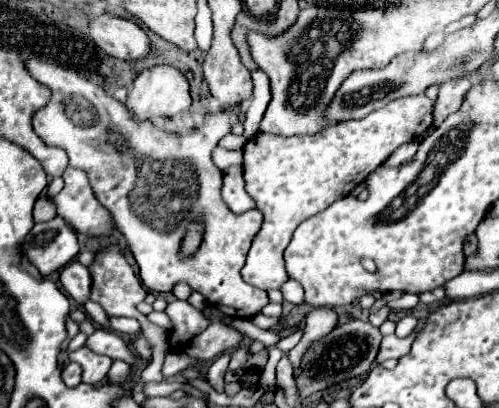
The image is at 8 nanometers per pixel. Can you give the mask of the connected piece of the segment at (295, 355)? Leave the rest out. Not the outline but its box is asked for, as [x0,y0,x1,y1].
[289,308,337,370]

